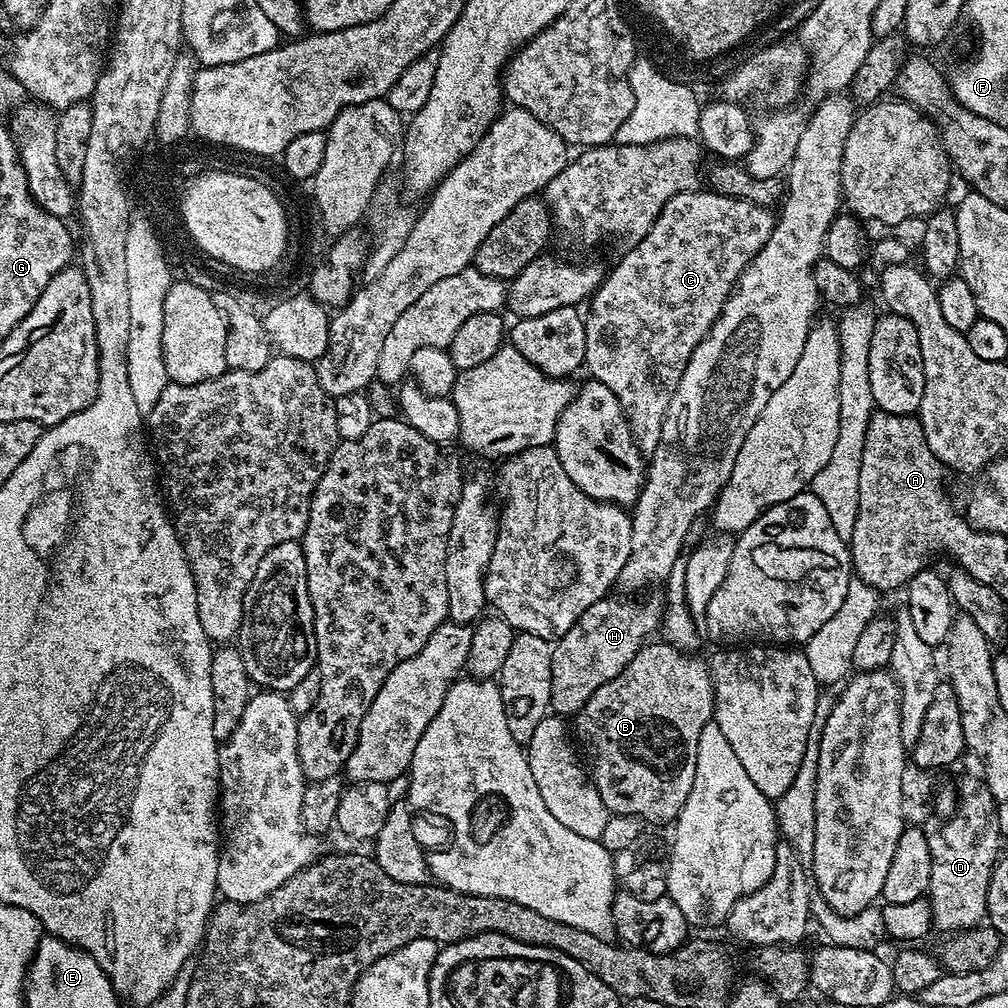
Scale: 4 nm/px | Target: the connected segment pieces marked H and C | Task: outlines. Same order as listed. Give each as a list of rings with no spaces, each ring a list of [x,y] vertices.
[[[608,594],[604,599],[594,602],[592,606],[578,620],[566,634],[555,641],[552,650],[552,677],[550,678],[550,708],[555,715],[565,718],[575,717],[577,712],[581,712],[590,702],[594,690],[606,686],[638,654],[638,650],[649,643],[652,631],[661,627],[661,620],[665,612],[665,601],[658,595],[648,596],[645,600],[636,600],[640,598],[628,598],[632,600],[619,600],[615,594]]]
[[[697,190],[678,194],[674,198],[670,198],[670,202],[666,202],[666,206],[658,214],[658,218],[652,223],[647,234],[641,236],[629,247],[632,249],[613,266],[612,272],[610,268],[610,271],[601,280],[600,287],[592,293],[590,297],[592,309],[586,312],[584,316],[584,325],[586,326],[584,362],[587,371],[592,371],[589,372],[591,379],[602,382],[602,386],[610,386],[614,398],[618,398],[618,402],[626,414],[626,422],[630,422],[630,430],[634,434],[636,444],[641,452],[650,454],[658,446],[658,438],[662,434],[662,422],[666,418],[670,398],[674,398],[674,390],[678,390],[678,382],[682,378],[698,342],[702,342],[702,338],[706,338],[706,334],[712,329],[720,313],[724,311],[724,303],[732,295],[736,283],[744,273],[744,267],[756,257],[758,250],[762,250],[762,246],[766,246],[774,227],[774,216],[771,216],[771,214],[772,212],[767,207],[751,204],[749,201],[739,200],[737,197],[726,197],[711,190]]]

